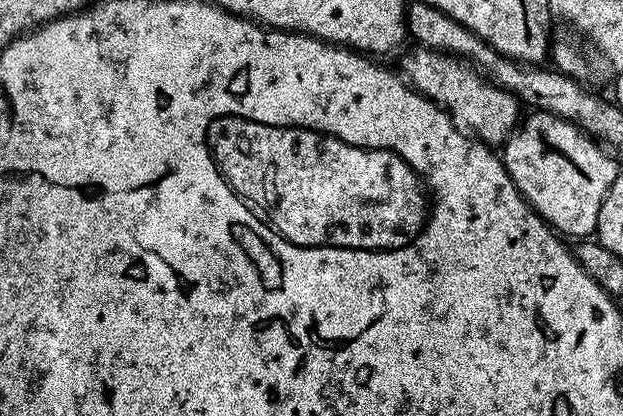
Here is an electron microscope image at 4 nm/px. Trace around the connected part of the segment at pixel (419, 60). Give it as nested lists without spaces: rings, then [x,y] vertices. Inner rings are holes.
[[[421,46],[415,49],[415,52],[410,52],[406,56],[407,77],[405,76],[405,79],[426,99],[434,101],[445,109],[455,125],[463,129],[471,128],[478,135],[475,137],[479,141],[490,146],[501,145],[515,131],[520,120],[520,115],[518,116],[520,104],[513,92],[507,92],[505,88],[498,87],[481,71],[475,70],[469,63],[450,54]]]

